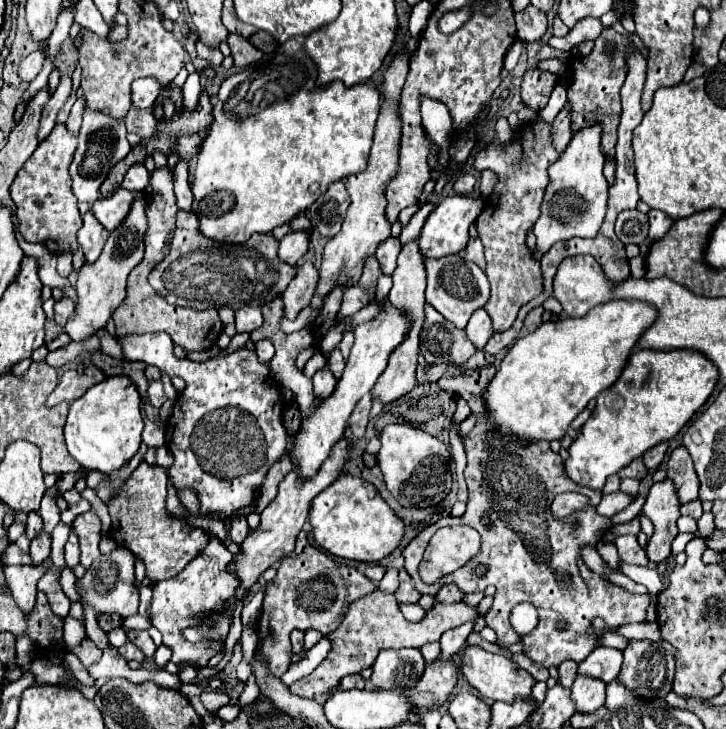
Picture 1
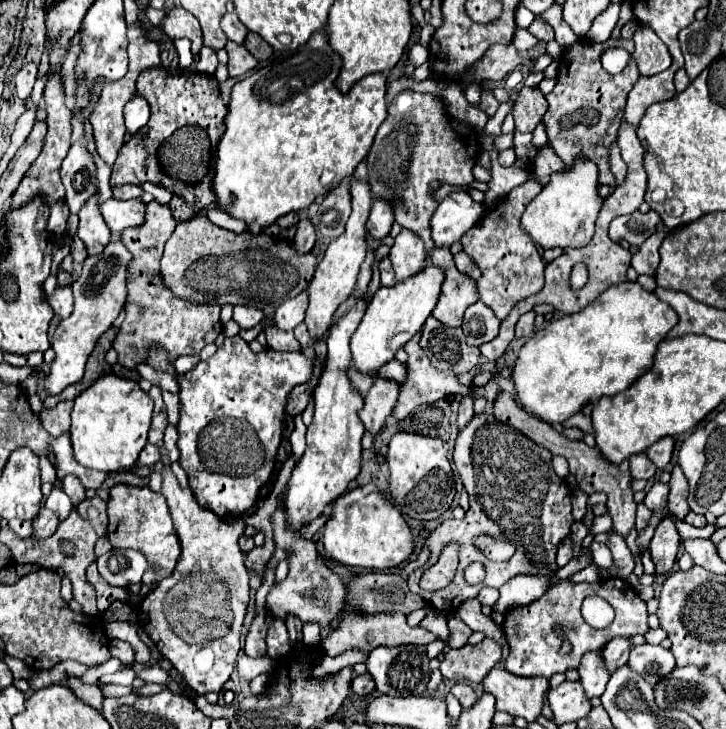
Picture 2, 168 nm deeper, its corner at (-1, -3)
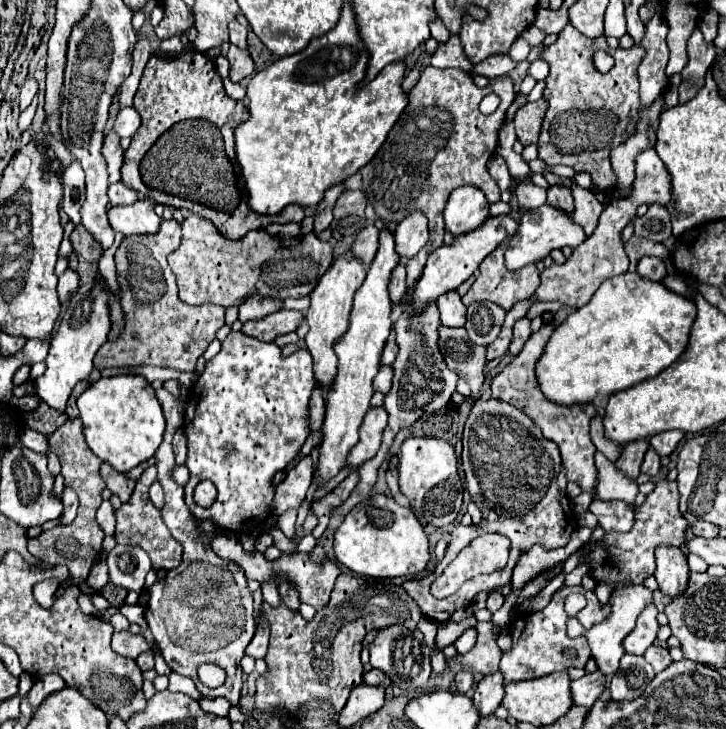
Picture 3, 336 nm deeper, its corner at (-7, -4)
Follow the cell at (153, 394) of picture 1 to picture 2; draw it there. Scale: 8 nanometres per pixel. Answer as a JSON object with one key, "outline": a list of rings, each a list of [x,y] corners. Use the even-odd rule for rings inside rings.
{"outline":[[[153,386],[149,390],[149,396],[155,404],[153,410],[153,420],[151,420],[151,430],[149,430],[149,442],[157,444],[161,450],[161,462],[165,464],[163,474],[163,488],[161,494],[167,498],[171,516],[175,520],[175,530],[181,542],[181,558],[177,562],[175,572],[159,582],[159,586],[149,592],[141,602],[139,602],[139,624],[141,628],[151,636],[151,640],[157,644],[161,656],[165,656],[167,660],[171,660],[171,664],[175,666],[175,670],[187,680],[187,684],[201,694],[207,692],[219,692],[223,688],[223,684],[229,680],[233,668],[235,668],[235,660],[239,654],[239,636],[241,636],[241,626],[243,626],[243,618],[247,612],[247,604],[249,604],[249,572],[245,568],[245,552],[241,552],[237,540],[243,534],[245,524],[241,520],[229,520],[229,518],[219,518],[213,512],[205,510],[203,506],[199,506],[195,502],[195,496],[191,494],[191,490],[187,488],[179,488],[175,476],[169,470],[169,458],[165,456],[163,450],[163,432],[167,428],[167,412],[165,412],[165,404],[161,398],[161,388]]]}

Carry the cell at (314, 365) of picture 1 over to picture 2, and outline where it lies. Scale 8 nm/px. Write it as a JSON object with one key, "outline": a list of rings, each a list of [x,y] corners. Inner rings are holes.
{"outline":[[[241,336],[225,338],[225,344],[215,352],[207,362],[199,362],[191,372],[179,374],[167,358],[167,350],[157,344],[149,346],[147,364],[159,372],[169,372],[179,382],[179,400],[181,400],[181,416],[179,416],[179,440],[177,448],[181,452],[179,464],[189,474],[191,488],[195,490],[197,502],[215,512],[221,518],[239,516],[247,512],[257,496],[259,488],[269,480],[277,448],[283,436],[283,420],[285,420],[285,402],[289,392],[297,386],[309,382],[313,378],[313,362],[307,360],[301,352],[275,352],[271,348],[263,352],[253,352],[249,344]]]}

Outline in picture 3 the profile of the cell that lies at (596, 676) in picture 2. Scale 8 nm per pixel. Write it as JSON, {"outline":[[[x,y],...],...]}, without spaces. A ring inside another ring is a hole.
{"outline":[[[633,585],[633,587],[623,587],[623,589],[615,589],[609,597],[609,605],[611,605],[611,613],[609,613],[609,619],[603,619],[601,623],[593,625],[585,637],[587,637],[587,643],[589,643],[589,649],[591,649],[591,655],[593,659],[597,661],[597,667],[601,673],[605,675],[611,675],[611,673],[617,673],[617,667],[619,667],[619,659],[625,655],[625,649],[623,649],[623,639],[633,631],[635,623],[637,623],[637,617],[641,615],[641,611],[645,607],[649,607],[649,603],[653,603],[653,593],[643,587],[643,585]]]}

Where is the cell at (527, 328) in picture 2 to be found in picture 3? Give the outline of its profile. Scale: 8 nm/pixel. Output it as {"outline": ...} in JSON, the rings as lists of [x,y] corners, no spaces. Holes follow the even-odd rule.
{"outline":[[[523,317],[523,319],[519,319],[515,323],[513,339],[511,339],[511,345],[509,345],[509,353],[511,355],[517,355],[521,351],[521,347],[525,345],[525,341],[529,339],[529,335],[531,335],[531,327],[529,325],[531,325],[531,321],[527,317]]]}

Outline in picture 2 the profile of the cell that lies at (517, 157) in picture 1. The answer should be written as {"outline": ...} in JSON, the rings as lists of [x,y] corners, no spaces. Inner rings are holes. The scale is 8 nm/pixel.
{"outline":[[[529,174],[529,180],[521,186],[515,186],[505,198],[497,202],[493,210],[487,212],[463,238],[463,250],[475,258],[483,276],[477,280],[481,300],[495,312],[495,316],[507,318],[509,310],[515,308],[515,302],[521,298],[529,298],[531,294],[539,294],[543,290],[543,274],[545,262],[533,242],[533,238],[521,228],[521,216],[527,204],[541,192],[541,184],[535,180],[535,174]]]}

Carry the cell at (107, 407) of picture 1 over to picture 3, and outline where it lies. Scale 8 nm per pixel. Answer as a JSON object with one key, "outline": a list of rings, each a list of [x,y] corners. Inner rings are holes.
{"outline":[[[141,375],[103,377],[79,395],[77,407],[89,449],[121,473],[127,473],[153,457],[161,445],[165,417],[155,397],[155,389]]]}

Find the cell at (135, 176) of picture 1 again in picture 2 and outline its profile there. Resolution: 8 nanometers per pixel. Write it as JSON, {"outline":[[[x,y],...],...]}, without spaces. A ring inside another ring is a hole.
{"outline":[[[113,186],[113,198],[119,198],[119,200],[139,198],[141,194],[143,194],[141,186]]]}

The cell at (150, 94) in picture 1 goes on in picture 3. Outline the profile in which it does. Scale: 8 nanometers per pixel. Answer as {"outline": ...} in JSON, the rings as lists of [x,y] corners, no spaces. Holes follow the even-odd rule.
{"outline":[[[123,107],[115,119],[113,129],[117,131],[119,137],[131,137],[139,129],[139,125],[141,125],[139,113],[133,107]]]}

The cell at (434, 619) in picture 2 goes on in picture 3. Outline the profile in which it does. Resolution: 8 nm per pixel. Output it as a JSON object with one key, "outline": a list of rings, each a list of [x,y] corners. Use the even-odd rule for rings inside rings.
{"outline":[[[467,629],[467,631],[465,631],[453,645],[457,647],[459,653],[467,653],[467,651],[473,649],[475,641],[477,641],[477,631],[475,631],[475,629]]]}

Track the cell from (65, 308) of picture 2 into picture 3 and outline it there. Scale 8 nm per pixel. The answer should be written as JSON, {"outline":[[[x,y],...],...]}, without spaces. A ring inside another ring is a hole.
{"outline":[[[67,267],[65,273],[59,275],[59,285],[57,285],[57,293],[59,293],[61,303],[67,303],[69,297],[77,291],[77,287],[79,287],[79,273]]]}

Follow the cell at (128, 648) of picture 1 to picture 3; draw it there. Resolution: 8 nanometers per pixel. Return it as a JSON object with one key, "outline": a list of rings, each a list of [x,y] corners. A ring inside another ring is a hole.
{"outline":[[[115,631],[111,645],[113,645],[115,653],[119,653],[123,657],[129,657],[129,659],[137,659],[137,655],[151,649],[143,635],[133,635],[129,631]]]}

